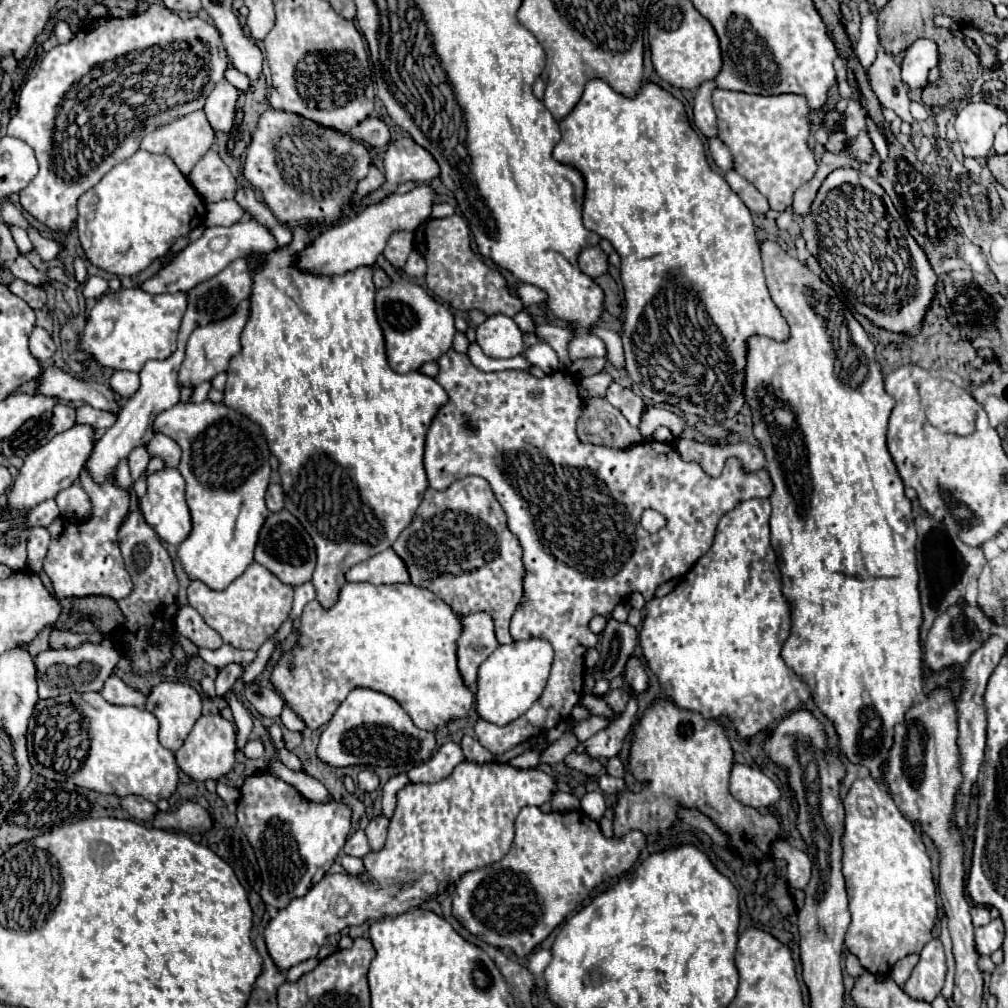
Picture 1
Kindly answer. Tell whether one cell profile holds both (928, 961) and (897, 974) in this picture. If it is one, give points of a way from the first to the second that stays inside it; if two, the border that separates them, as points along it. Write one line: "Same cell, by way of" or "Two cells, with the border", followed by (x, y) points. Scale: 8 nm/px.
Two cells, with the border (901, 986), (903, 985), (903, 983), (905, 983), (905, 981), (907, 981), (907, 979), (909, 979), (913, 967), (917, 964), (918, 954)

